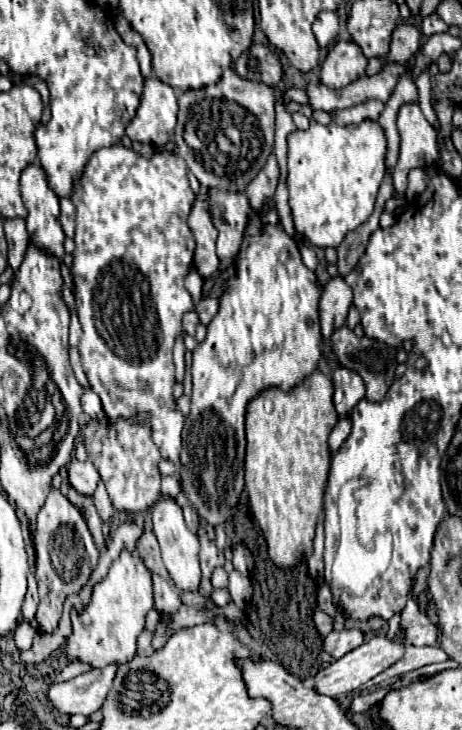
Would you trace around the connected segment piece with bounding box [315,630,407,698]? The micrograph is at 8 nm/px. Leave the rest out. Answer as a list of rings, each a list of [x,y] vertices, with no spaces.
[[[399,630],[393,638],[389,638],[387,634],[377,634],[377,638],[367,638],[359,648],[347,652],[343,658],[335,660],[325,670],[319,670],[315,676],[315,690],[319,694],[331,696],[331,698],[337,698],[339,694],[357,690],[361,684],[369,682],[371,678],[375,678],[377,674],[381,674],[389,666],[393,666],[397,660],[401,660],[405,654],[405,646],[407,646],[405,630]]]

